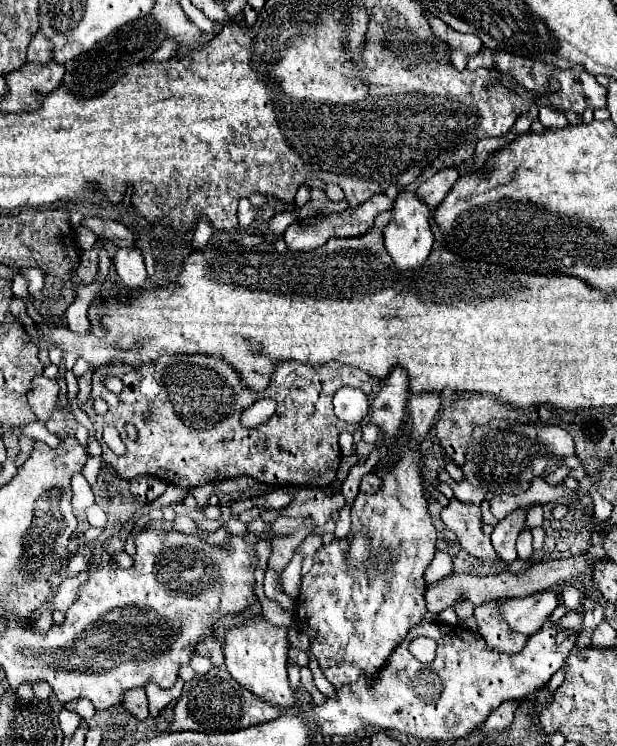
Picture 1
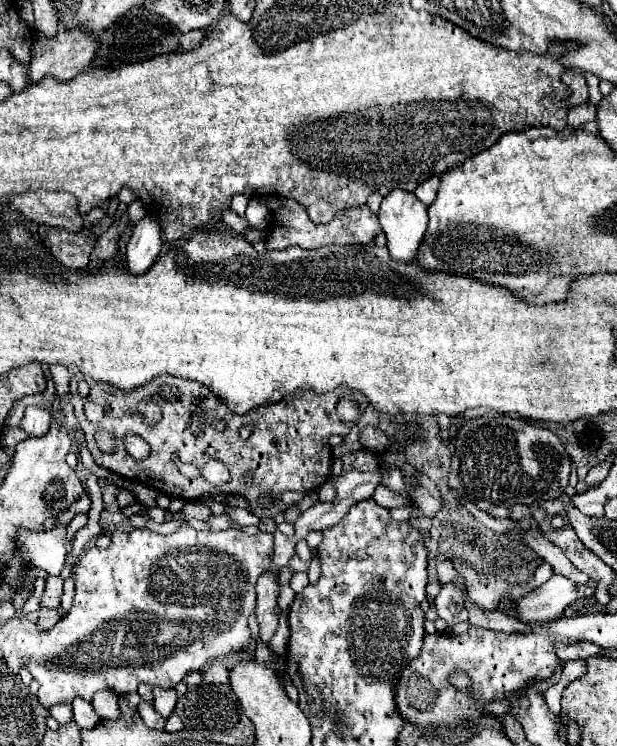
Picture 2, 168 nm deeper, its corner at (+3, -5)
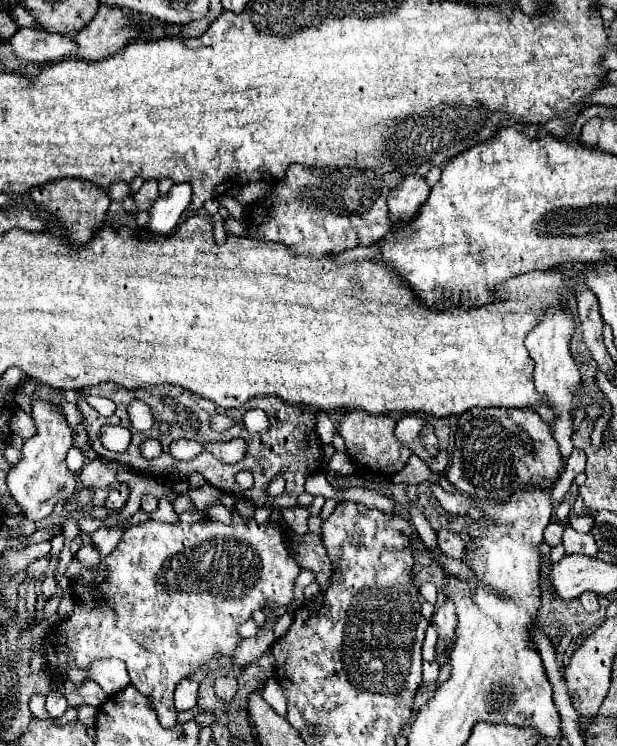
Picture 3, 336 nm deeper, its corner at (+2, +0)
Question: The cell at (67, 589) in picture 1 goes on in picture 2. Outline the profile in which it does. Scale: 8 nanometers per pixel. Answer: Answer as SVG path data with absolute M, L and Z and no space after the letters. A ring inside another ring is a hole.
M48 576L46 578L46 588L40 598L40 606L44 608L58 608L62 598L62 578L60 576Z

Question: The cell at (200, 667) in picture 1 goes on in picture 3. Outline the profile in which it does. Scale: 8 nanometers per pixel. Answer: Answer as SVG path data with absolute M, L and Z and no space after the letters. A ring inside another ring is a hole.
M189 677L179 681L179 687L175 689L175 709L179 713L195 707L195 703L197 703L197 687L199 687L199 683L189 679Z

